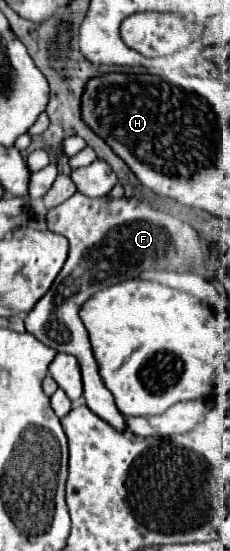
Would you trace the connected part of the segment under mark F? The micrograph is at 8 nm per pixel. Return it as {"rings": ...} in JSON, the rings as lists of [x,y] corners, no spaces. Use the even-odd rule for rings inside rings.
{"rings":[[[75,193],[65,203],[47,211],[45,225],[49,231],[67,237],[69,257],[51,289],[25,317],[25,327],[47,347],[77,357],[83,373],[83,397],[87,407],[113,429],[123,431],[127,429],[125,417],[119,413],[111,391],[105,387],[99,375],[99,367],[89,343],[89,333],[79,317],[79,309],[93,293],[127,279],[137,279],[143,271],[173,271],[181,265],[185,265],[185,271],[191,271],[207,259],[211,245],[205,239],[201,241],[199,233],[189,223],[185,231],[185,225],[179,219],[173,219],[169,213],[153,209],[149,203],[135,197],[111,199],[105,195],[91,199],[83,193]]]}

